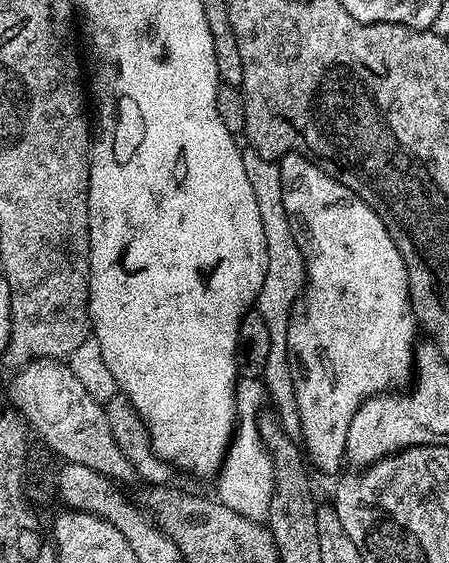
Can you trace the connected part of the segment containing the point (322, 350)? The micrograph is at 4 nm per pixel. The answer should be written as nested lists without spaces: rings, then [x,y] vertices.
[[[298,152],[283,156],[278,169],[288,226],[292,226],[292,238],[300,246],[306,267],[306,284],[294,299],[286,335],[286,357],[290,359],[290,377],[300,418],[300,444],[305,459],[315,469],[341,473],[352,414],[368,398],[405,389],[416,371],[416,321],[410,305],[408,274],[392,234],[388,234],[380,214],[368,202]]]

